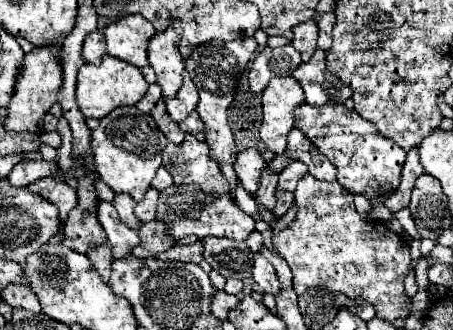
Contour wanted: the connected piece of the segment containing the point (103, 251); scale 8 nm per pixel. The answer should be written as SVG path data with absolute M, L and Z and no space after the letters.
M98 243L98 245L90 245L88 249L88 259L92 261L96 273L100 275L100 279L106 283L108 277L110 277L110 263L112 263L112 253L110 253L110 247L104 243Z

